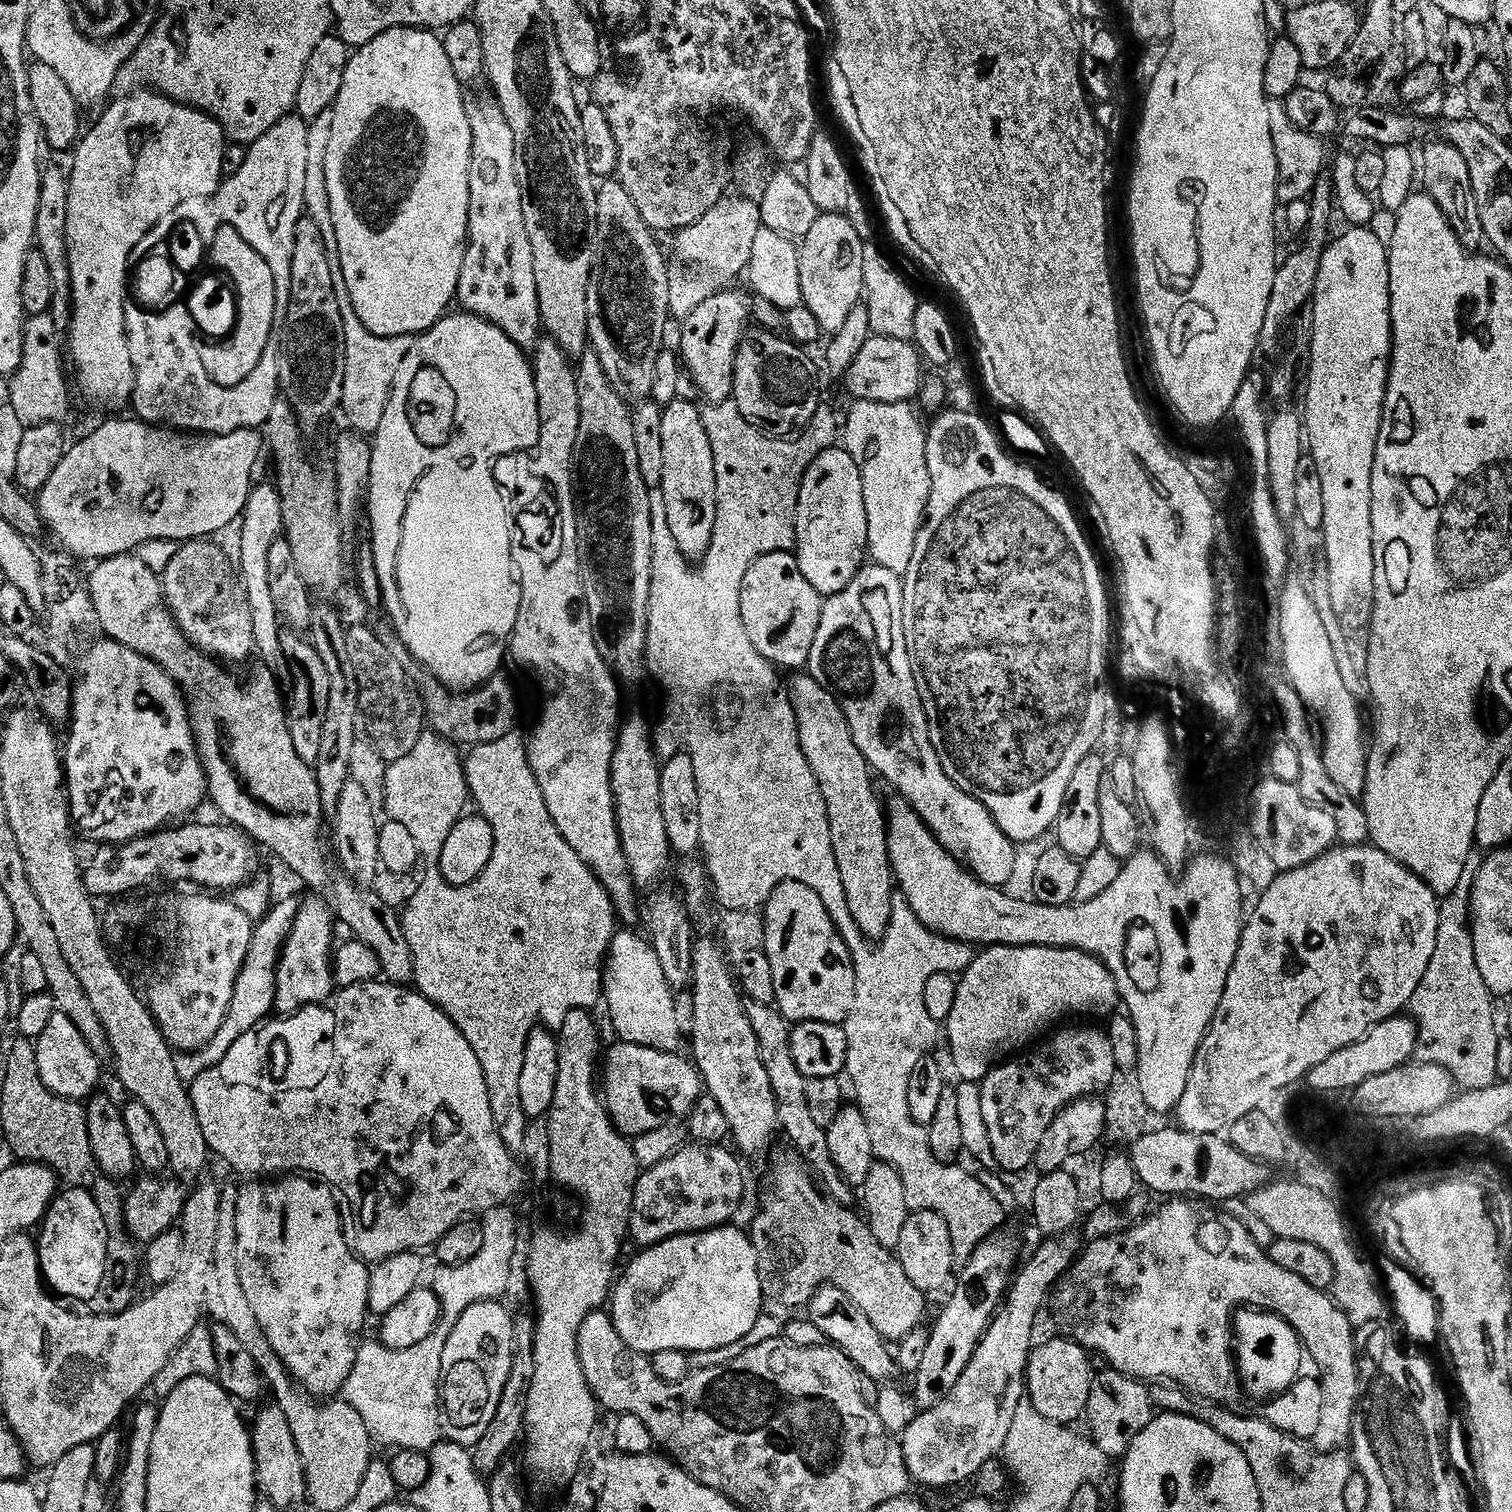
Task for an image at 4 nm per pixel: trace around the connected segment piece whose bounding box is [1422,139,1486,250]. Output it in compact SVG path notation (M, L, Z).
M1433 139L1423 145L1422 152L1422 188L1430 199L1442 210L1442 214L1450 222L1458 242L1469 250L1480 250L1486 241L1482 228L1482 221L1478 216L1478 205L1475 201L1474 189L1471 186L1469 167L1466 159L1462 158L1458 150L1446 141Z

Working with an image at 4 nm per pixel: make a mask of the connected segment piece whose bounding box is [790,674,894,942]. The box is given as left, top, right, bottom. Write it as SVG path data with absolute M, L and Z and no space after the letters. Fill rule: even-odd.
M796 674L790 687L792 708L796 712L798 738L802 746L802 754L806 754L806 762L810 762L810 770L814 770L816 787L828 807L830 822L830 842L834 846L834 858L838 862L838 874L842 878L842 890L846 890L846 906L850 906L850 914L858 926L861 936L869 942L879 942L886 934L892 917L892 898L894 895L894 877L892 863L888 853L888 822L885 809L880 808L880 800L876 797L876 788L872 785L873 773L866 758L858 746L854 746L854 738L850 734L850 726L846 722L846 714L842 706L820 685L813 676Z

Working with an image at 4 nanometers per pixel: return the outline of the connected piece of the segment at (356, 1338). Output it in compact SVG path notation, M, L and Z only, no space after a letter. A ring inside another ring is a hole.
M290 1178L289 1181L278 1182L272 1185L262 1185L259 1182L248 1182L241 1187L240 1201L236 1207L236 1233L238 1234L238 1266L242 1274L242 1286L246 1290L246 1298L258 1317L258 1322L270 1338L270 1346L274 1346L274 1354L286 1365L293 1380L313 1398L332 1398L343 1393L344 1384L350 1378L356 1362L356 1349L361 1343L359 1332L363 1330L364 1323L370 1319L368 1303L370 1302L370 1278L372 1277L369 1265L365 1264L353 1252L344 1236L340 1225L340 1205L335 1192L326 1186L318 1186L314 1182L302 1182L302 1179Z

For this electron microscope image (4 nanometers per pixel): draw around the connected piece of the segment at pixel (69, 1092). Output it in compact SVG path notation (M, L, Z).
M56 1011L54 1018L50 1018L46 1030L42 1030L42 1034L34 1043L38 1074L55 1096L84 1102L97 1091L96 1083L100 1080L101 1057L96 1055L84 1035L78 1030L78 1026L74 1026L74 1022L66 1018L66 1014Z

